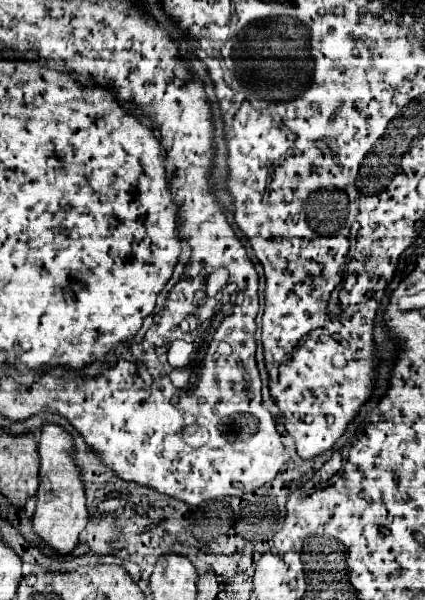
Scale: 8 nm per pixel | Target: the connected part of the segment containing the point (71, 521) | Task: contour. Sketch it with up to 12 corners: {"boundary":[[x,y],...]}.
{"boundary":[[40,431],[32,529],[70,555],[88,523],[72,437]]}

